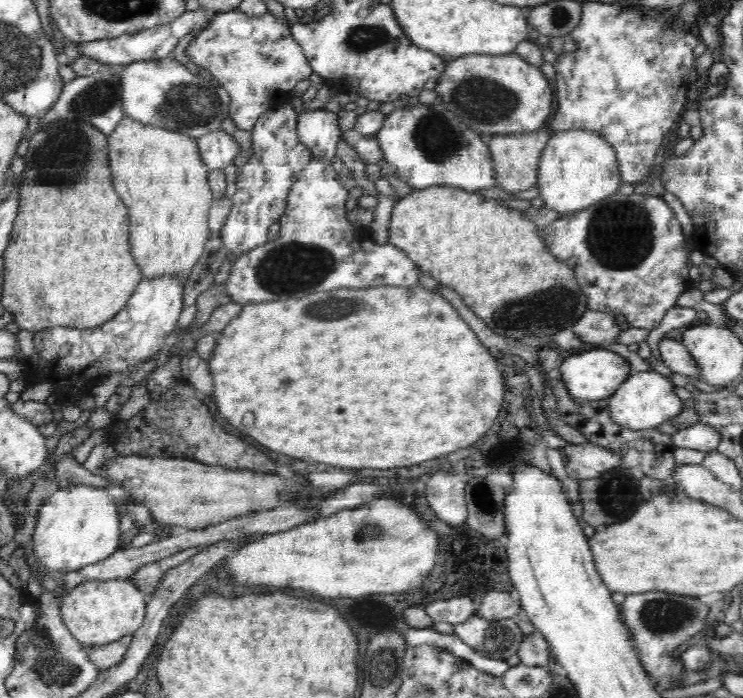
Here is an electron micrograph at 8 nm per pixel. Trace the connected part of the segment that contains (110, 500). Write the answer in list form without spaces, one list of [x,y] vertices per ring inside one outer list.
[[[71,486],[58,489],[43,501],[35,531],[31,536],[32,556],[54,572],[68,573],[97,564],[114,554],[121,542],[121,521],[114,499],[116,493],[108,486]]]

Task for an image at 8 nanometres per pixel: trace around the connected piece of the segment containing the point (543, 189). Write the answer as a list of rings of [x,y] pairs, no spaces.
[[[568,129],[554,133],[552,139],[546,144],[539,162],[536,186],[538,186],[539,196],[544,202],[543,208],[556,211],[560,218],[569,217],[618,191],[622,177],[618,157],[615,154],[611,142],[608,142],[607,138],[604,138],[603,134],[599,132],[588,129]]]

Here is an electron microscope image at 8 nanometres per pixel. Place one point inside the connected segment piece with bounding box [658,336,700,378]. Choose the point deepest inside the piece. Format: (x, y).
(674, 354)

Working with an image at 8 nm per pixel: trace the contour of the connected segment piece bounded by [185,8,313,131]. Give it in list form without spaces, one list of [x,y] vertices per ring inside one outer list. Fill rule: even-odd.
[[[238,8],[216,14],[185,50],[190,62],[204,68],[228,90],[230,117],[241,130],[251,131],[256,118],[288,103],[296,84],[313,73],[303,48],[291,35],[290,26],[287,19],[282,23],[268,11],[260,16],[248,16]]]

